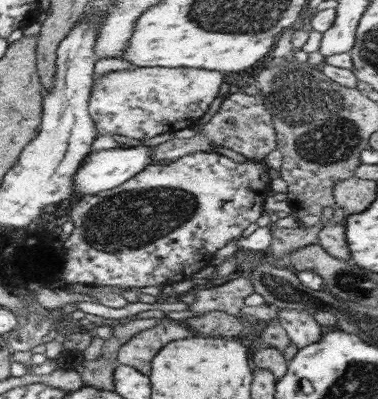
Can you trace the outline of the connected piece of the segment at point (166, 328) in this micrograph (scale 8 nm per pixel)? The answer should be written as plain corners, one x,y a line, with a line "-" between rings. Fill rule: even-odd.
162,320
160,324
142,330
127,341
119,351
118,363
135,367
144,375
152,371
152,359
170,342
198,335
193,328
176,320

